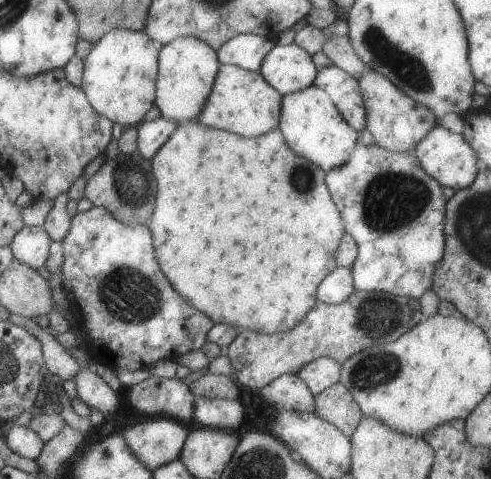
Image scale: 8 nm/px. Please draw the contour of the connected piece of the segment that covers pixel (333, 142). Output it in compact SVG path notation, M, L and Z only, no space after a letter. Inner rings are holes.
M314 84L282 97L279 129L292 152L317 164L326 173L348 163L358 143L357 130L346 122L330 95Z

